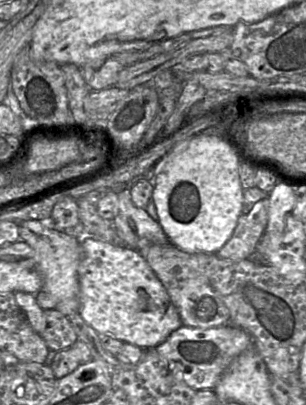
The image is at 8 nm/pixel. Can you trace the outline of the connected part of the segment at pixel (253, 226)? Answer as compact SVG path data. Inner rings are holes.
M252 187L243 192L243 208L231 238L217 252L223 259L240 261L257 250L268 222L269 193Z

